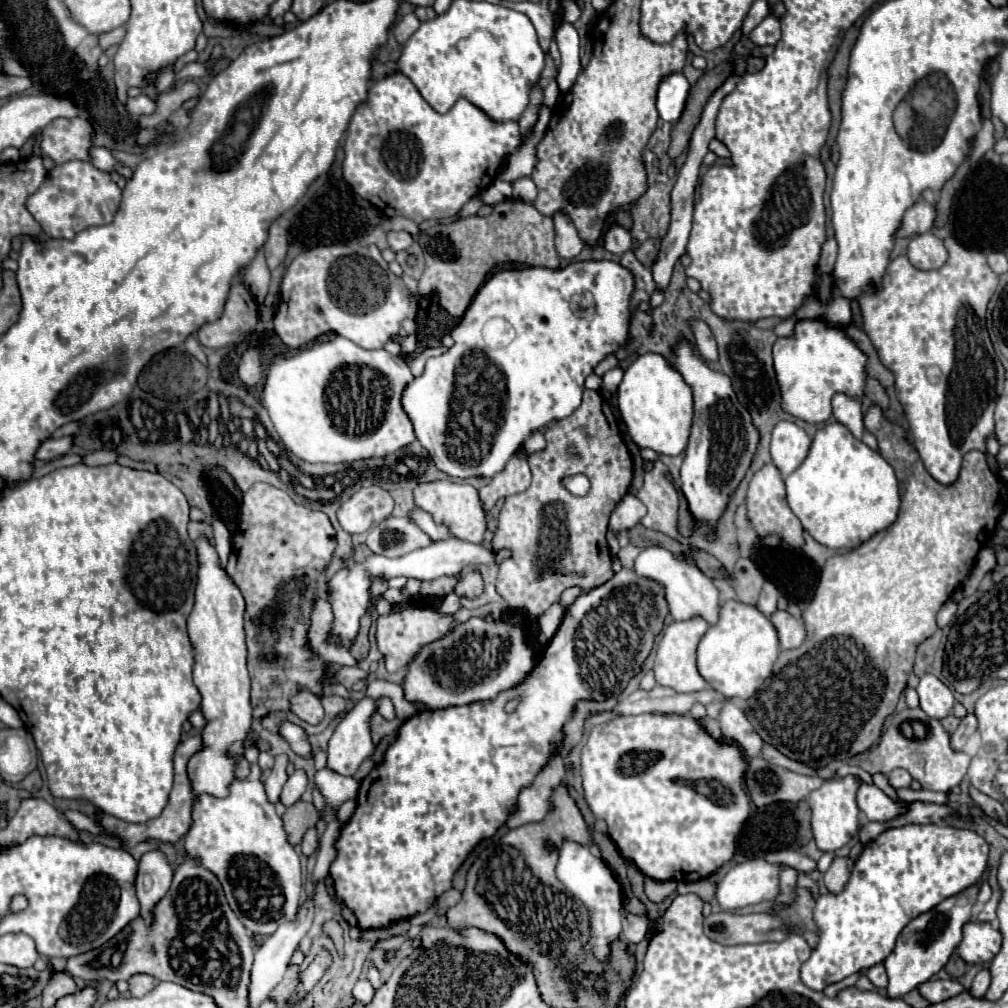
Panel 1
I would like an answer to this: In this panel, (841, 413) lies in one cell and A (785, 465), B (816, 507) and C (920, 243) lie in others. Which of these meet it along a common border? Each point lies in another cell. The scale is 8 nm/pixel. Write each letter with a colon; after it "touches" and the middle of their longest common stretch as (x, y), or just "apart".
A: apart
B: touches (847, 428)
C: apart

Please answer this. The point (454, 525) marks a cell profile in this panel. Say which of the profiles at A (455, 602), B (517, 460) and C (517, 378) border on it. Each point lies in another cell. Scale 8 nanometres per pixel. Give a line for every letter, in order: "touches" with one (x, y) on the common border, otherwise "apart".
A: apart
B: touches (480, 503)
C: touches (456, 479)

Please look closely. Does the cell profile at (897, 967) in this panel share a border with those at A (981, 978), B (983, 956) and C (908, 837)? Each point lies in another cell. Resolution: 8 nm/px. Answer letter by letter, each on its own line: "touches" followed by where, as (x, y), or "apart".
A: apart
B: touches (962, 934)
C: touches (925, 912)

